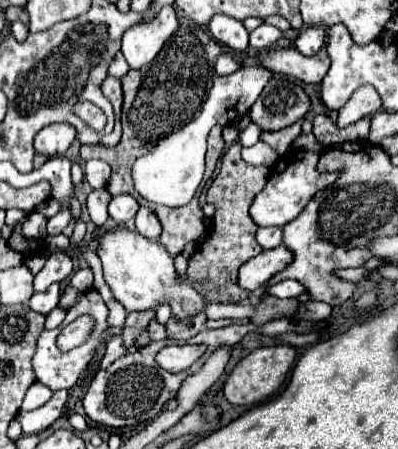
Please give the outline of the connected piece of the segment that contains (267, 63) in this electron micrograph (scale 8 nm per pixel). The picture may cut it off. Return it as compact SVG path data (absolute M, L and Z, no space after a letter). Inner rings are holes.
M289 47L289 49L277 49L277 51L271 49L271 51L265 51L263 55L249 55L243 61L243 65L259 65L259 63L271 71L301 79L303 83L317 85L321 83L321 79L329 69L329 55L325 47L311 57L305 57L297 49Z

